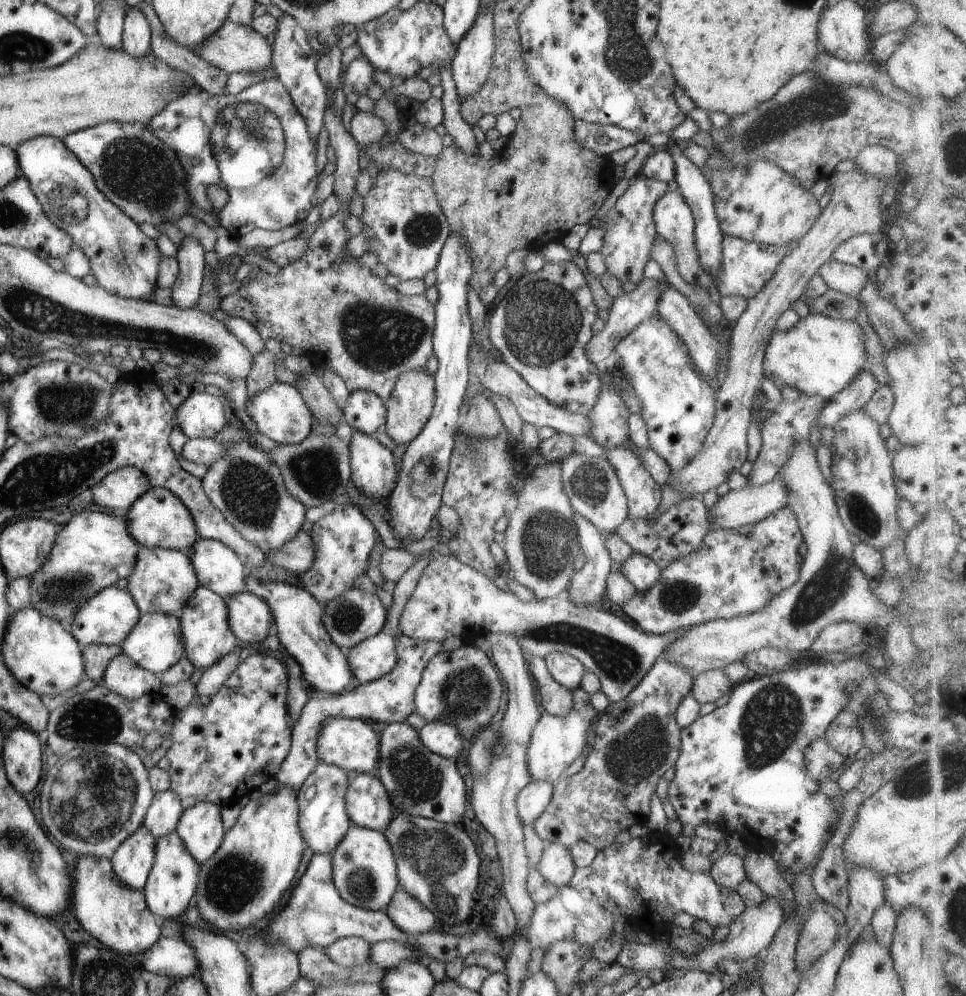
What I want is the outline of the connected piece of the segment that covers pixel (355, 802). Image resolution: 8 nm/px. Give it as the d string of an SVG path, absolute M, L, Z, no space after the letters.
M372 772L350 774L346 810L352 824L382 832L396 812L384 783Z

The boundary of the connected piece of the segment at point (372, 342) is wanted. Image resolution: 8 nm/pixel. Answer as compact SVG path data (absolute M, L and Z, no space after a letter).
M327 104L323 123L324 128L328 130L329 145L337 155L337 166L333 172L333 193L340 200L340 210L332 218L318 224L308 238L308 248L300 260L280 267L276 274L264 273L248 282L242 282L243 285L236 292L221 298L220 308L227 312L229 317L243 318L252 324L262 340L274 338L281 343L287 342L292 348L300 348L305 356L316 356L344 380L351 392L358 389L370 390L387 401L398 382L398 376L406 370L425 370L428 358L433 355L435 304L432 304L425 294L400 294L394 287L388 286L383 278L374 276L368 266L360 264L360 258L346 256L344 248L353 236L346 230L344 220L351 215L348 212L348 204L357 192L356 178L361 171L362 146L354 140L350 131L346 130L344 121L336 114L332 104Z

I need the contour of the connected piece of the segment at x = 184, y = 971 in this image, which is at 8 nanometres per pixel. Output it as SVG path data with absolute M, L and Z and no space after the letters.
M160 935L153 946L142 952L139 964L148 972L169 976L173 980L199 975L194 948L177 936Z

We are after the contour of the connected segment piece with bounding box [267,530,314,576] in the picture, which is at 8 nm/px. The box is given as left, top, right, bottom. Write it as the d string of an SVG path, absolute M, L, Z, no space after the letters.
M301 530L290 542L286 542L280 550L268 552L267 559L274 566L296 572L296 575L299 576L302 572L310 570L308 566L312 566L312 560L314 560L313 540L309 533Z

